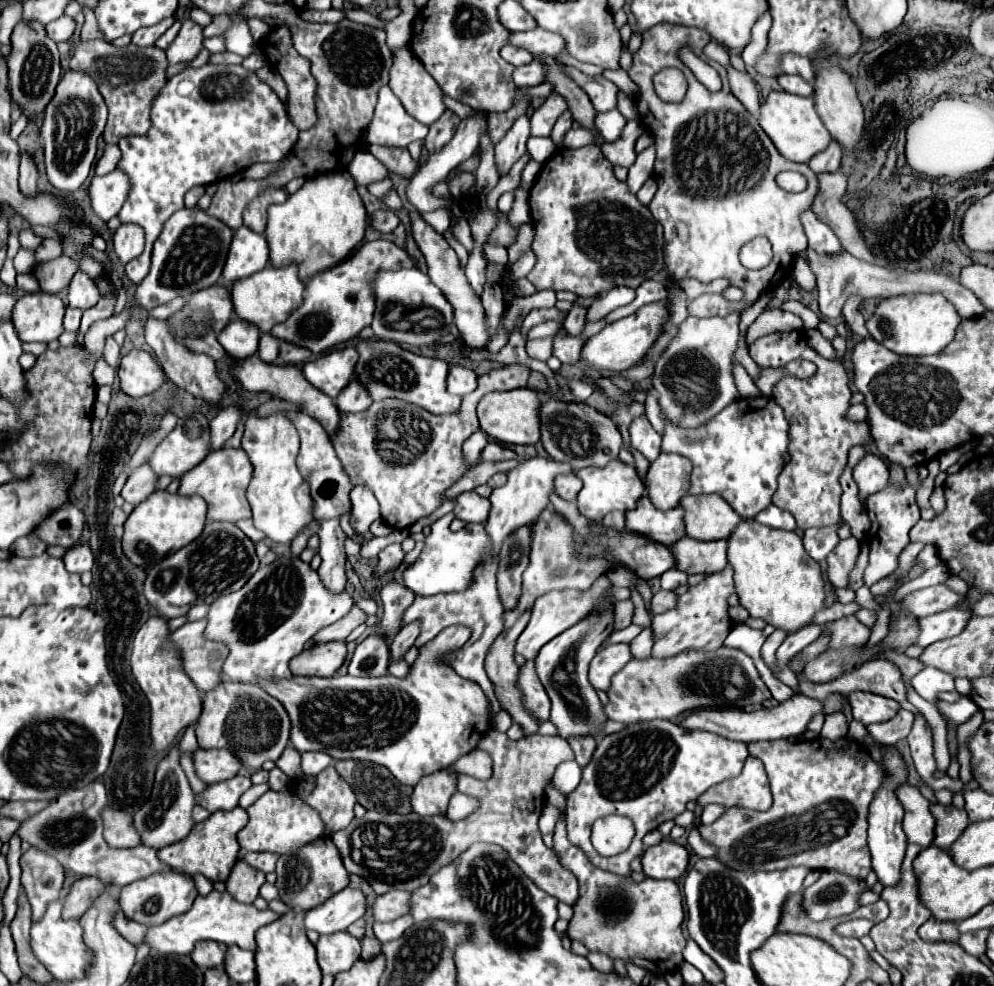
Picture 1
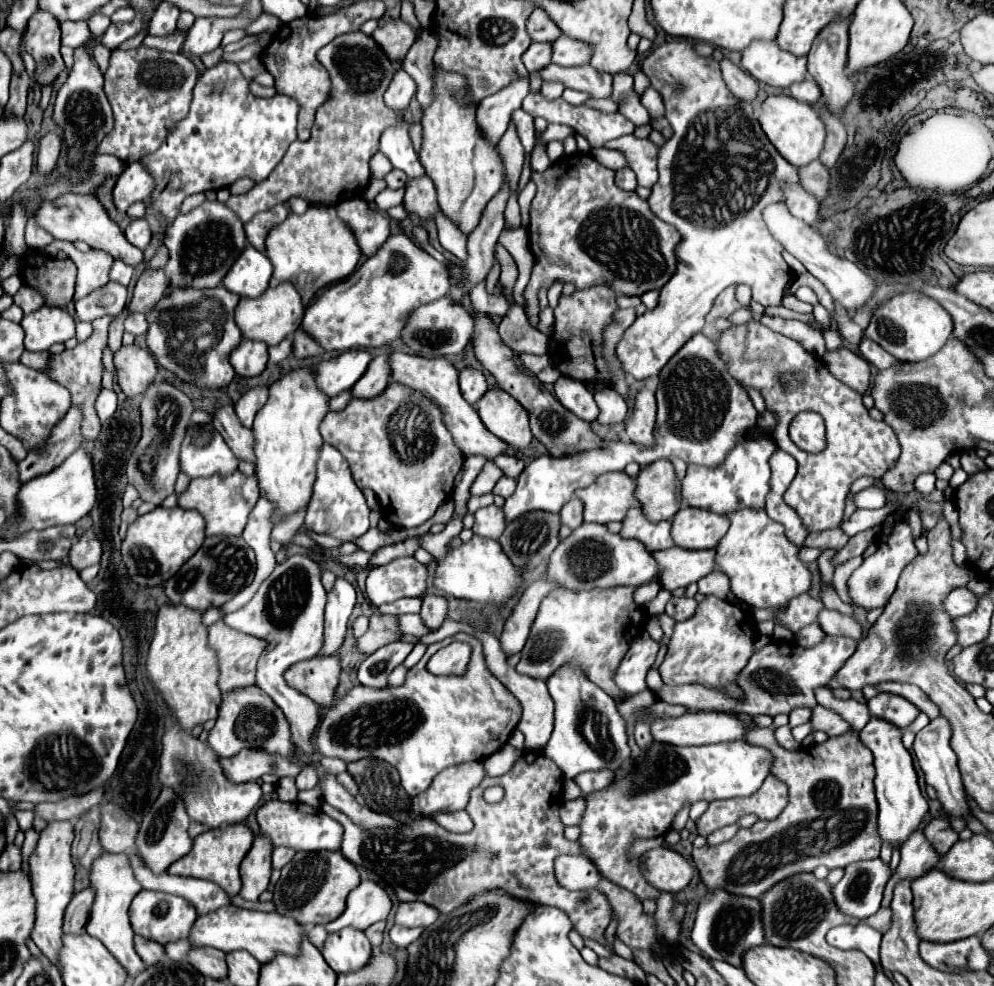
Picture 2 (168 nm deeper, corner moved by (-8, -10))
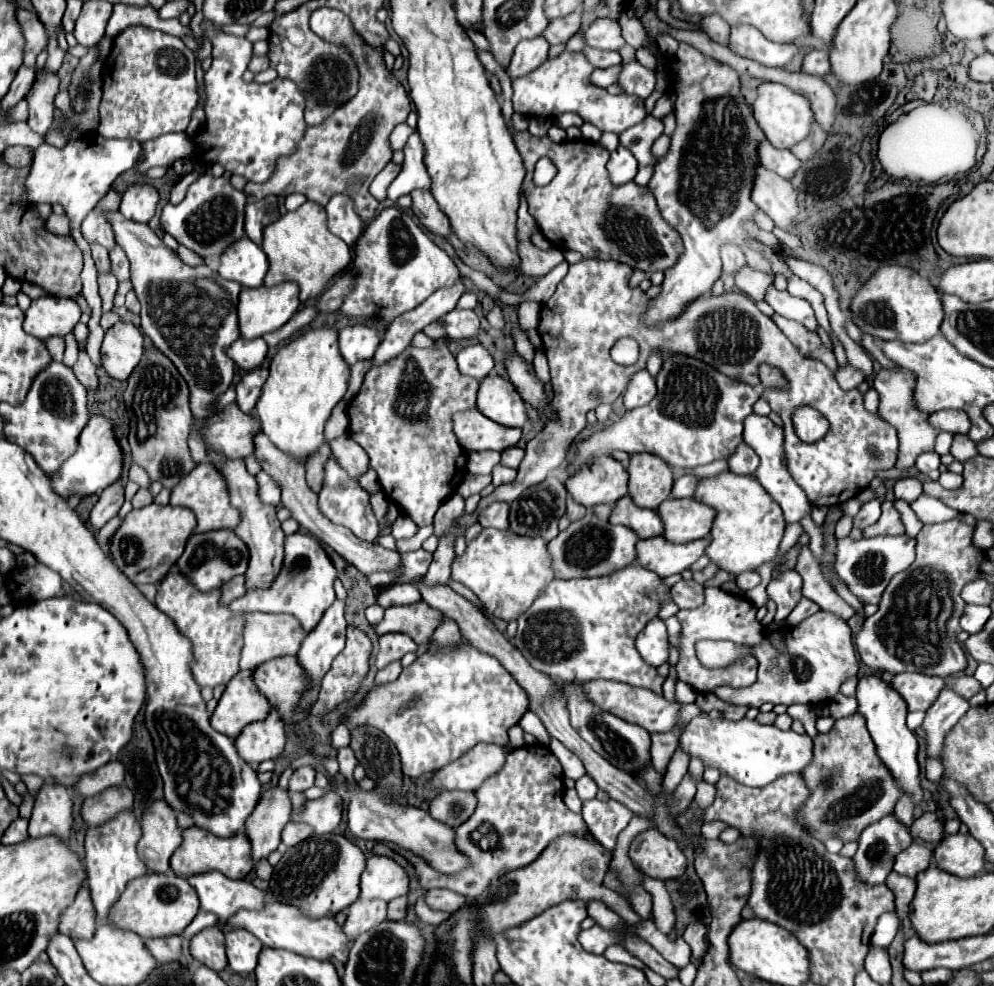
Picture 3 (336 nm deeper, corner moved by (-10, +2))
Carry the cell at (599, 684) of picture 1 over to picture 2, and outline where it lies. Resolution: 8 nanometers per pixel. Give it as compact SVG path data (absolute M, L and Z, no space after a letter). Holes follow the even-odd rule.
M643 633L629 649L629 653L625 655L623 663L619 665L617 669L617 685L635 695L643 689L647 689L647 683L645 683L645 677L647 677L647 671L653 667L655 663L655 657L657 657L657 651L659 651L659 643L653 641L647 633Z

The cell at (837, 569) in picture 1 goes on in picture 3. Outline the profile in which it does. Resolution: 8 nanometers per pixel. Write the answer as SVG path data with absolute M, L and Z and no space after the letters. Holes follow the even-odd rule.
M869 501L861 507L861 511L853 517L853 527L857 529L865 529L873 523L877 523L877 519L881 517L881 503L879 501Z

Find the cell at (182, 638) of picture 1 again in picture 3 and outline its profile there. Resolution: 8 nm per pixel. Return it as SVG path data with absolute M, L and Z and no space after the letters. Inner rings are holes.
M249 613L245 617L243 627L243 649L241 649L241 669L257 669L261 663L271 661L283 655L297 655L303 631L299 631L299 623L295 623L293 615L263 615L263 613Z

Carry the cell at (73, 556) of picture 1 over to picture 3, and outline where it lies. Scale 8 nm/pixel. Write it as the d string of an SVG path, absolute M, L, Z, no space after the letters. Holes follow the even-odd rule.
M117 481L115 485L107 487L107 489L101 493L99 501L97 501L95 507L91 509L91 513L89 513L89 523L91 523L91 527L93 527L95 531L99 531L109 519L113 519L113 517L119 513L121 505L123 505L123 487L121 487L121 483Z

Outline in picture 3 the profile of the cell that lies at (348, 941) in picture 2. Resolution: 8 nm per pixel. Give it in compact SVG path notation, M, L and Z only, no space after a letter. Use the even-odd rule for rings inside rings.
M357 899L353 905L349 905L347 911L347 919L341 925L343 933L353 941L357 939L361 933L373 929L375 925L379 925L381 921L385 921L385 909L387 903L383 903L381 899L373 899L363 903L363 899Z

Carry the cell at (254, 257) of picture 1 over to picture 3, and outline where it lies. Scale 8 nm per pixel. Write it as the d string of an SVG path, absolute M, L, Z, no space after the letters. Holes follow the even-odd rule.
M243 237L221 255L219 275L223 275L223 279L237 281L243 287L259 287L263 285L267 269L269 263L263 249L249 237Z

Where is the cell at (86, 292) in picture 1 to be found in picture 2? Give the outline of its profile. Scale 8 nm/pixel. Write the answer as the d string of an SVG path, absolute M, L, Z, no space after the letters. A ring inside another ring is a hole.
M54 240L45 247L45 251L50 257L56 257L59 249L67 253L71 257L79 269L77 275L77 289L75 289L75 301L83 299L85 295L89 295L89 291L105 285L105 281L109 281L109 271L115 263L115 259L105 253L105 251L97 251L97 249L89 249L87 253L83 253L75 249L72 242Z

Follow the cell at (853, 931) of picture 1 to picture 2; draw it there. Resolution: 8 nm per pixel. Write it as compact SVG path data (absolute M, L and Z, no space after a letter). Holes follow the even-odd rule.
M843 925L831 929L827 941L839 949L859 949L869 957L879 957L881 937L883 935L869 925Z

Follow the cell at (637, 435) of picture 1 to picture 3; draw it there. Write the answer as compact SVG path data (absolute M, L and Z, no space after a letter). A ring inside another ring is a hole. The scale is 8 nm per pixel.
M643 369L631 377L631 383L627 385L623 399L625 399L625 409L637 409L643 405L649 405L651 399L655 397L657 387L655 379Z

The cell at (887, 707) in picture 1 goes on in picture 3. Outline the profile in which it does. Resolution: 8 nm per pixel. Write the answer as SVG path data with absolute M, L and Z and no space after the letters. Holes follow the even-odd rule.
M899 673L889 685L905 699L909 711L925 711L941 693L943 679L919 673Z

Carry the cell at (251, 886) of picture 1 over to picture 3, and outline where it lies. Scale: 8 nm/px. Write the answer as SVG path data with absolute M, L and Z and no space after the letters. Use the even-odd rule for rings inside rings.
M269 787L245 823L245 833L251 841L251 857L255 863L269 857L277 849L281 843L281 831L289 819L291 801L287 791Z

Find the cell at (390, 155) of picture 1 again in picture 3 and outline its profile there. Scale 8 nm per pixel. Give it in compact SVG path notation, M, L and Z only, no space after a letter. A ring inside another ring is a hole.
M419 189L411 193L413 197L413 207L411 211L415 213L415 217L435 235L439 237L447 237L451 233L451 225L447 215L439 209L435 197L431 195L429 189Z

